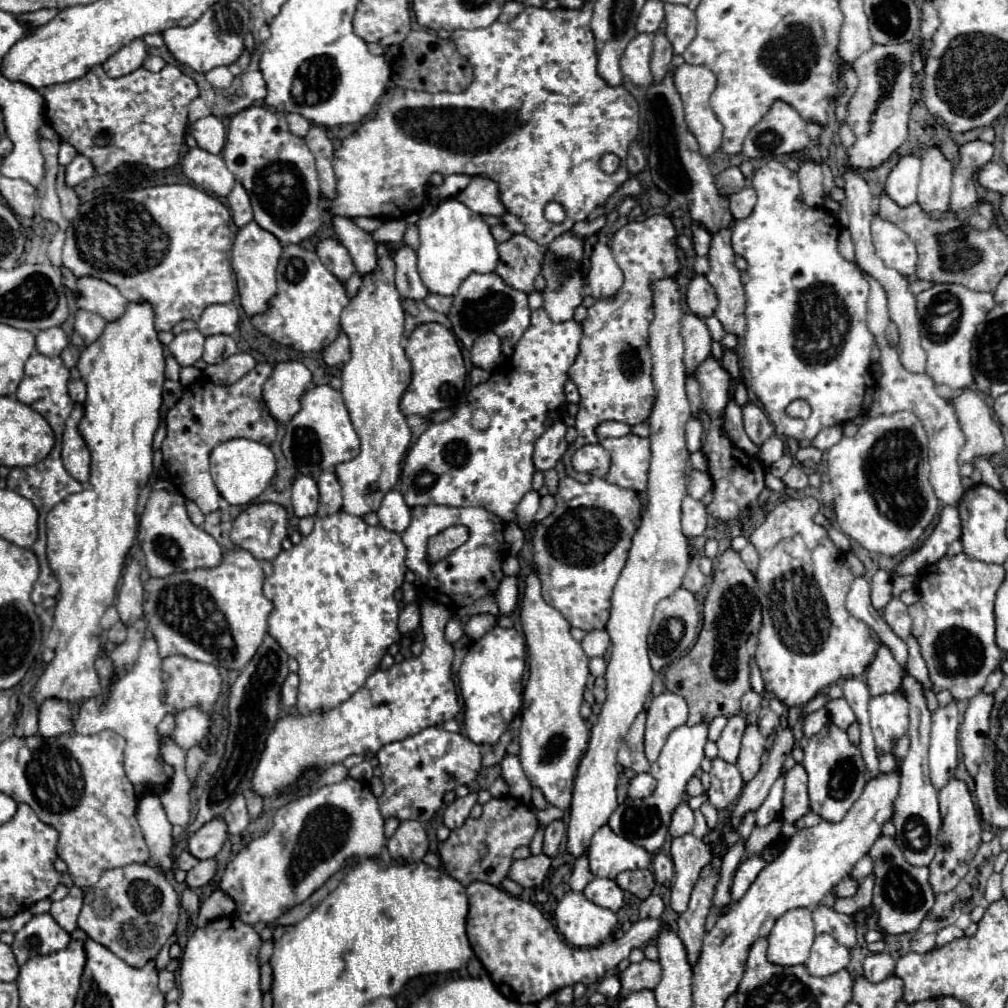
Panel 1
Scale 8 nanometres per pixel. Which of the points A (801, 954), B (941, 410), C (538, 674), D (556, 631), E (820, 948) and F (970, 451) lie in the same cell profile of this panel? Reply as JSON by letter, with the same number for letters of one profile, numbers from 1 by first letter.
{"A":1,"B":2,"C":3,"D":3,"E":4,"F":5}

